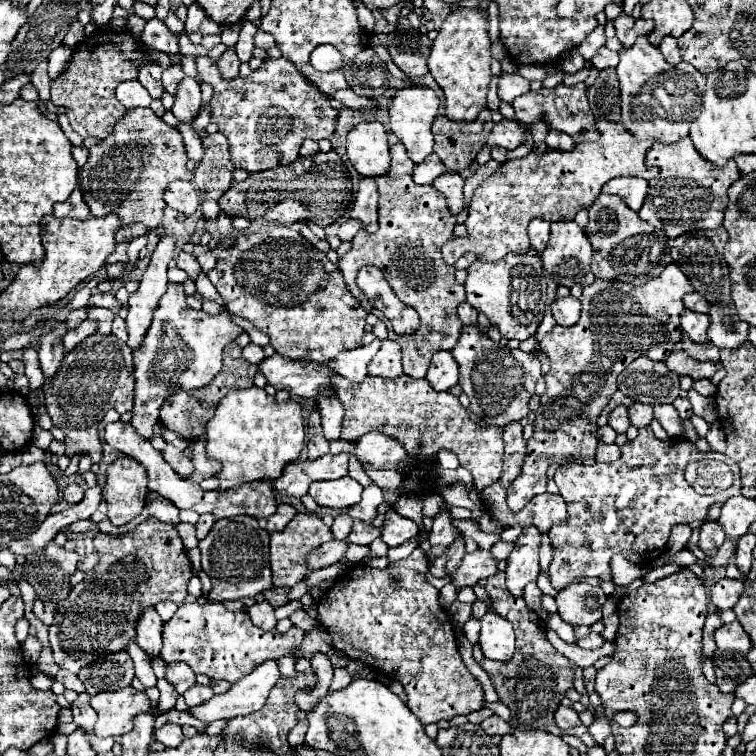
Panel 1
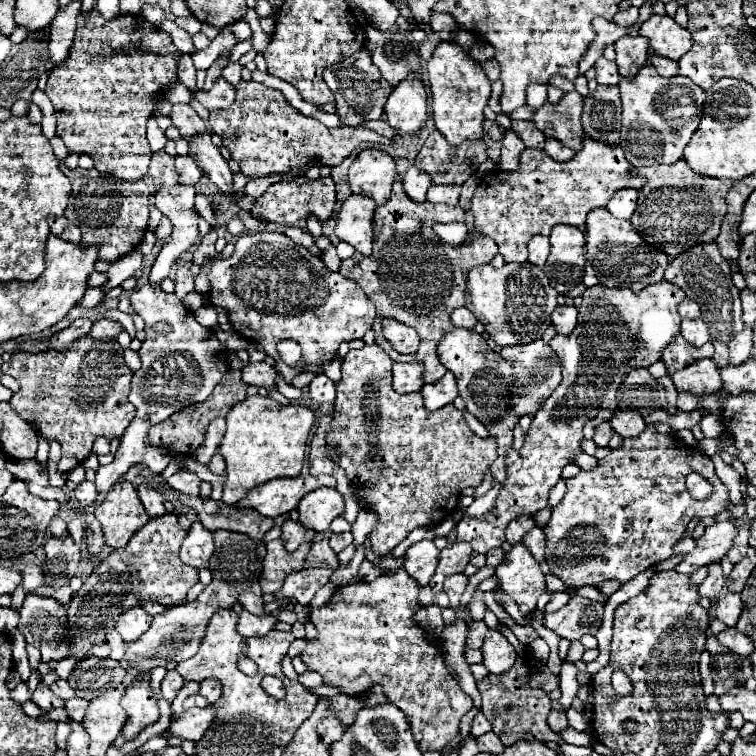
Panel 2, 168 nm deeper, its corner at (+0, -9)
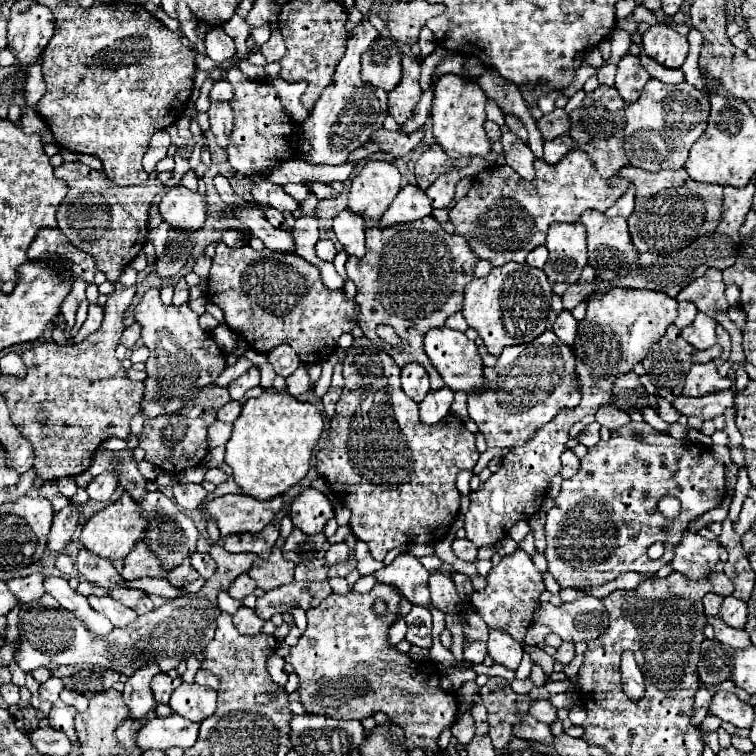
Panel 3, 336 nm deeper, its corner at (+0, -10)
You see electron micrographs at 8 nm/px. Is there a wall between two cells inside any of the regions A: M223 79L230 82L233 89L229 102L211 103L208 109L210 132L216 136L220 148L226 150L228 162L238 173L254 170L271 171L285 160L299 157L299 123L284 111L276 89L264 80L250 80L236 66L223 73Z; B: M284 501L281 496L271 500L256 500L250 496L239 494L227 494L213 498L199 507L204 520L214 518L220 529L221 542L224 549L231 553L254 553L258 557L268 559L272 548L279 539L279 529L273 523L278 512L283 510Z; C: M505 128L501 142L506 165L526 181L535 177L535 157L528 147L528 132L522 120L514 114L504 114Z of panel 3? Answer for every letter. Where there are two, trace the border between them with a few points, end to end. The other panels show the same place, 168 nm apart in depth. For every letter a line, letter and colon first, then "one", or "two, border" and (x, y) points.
A: two, border (229, 102), (232, 112), (232, 129), (225, 148)
B: two, border (272, 523), (260, 531), (234, 533), (226, 535), (221, 540)
C: two, border (506, 129), (508, 128), (513, 131), (526, 143)

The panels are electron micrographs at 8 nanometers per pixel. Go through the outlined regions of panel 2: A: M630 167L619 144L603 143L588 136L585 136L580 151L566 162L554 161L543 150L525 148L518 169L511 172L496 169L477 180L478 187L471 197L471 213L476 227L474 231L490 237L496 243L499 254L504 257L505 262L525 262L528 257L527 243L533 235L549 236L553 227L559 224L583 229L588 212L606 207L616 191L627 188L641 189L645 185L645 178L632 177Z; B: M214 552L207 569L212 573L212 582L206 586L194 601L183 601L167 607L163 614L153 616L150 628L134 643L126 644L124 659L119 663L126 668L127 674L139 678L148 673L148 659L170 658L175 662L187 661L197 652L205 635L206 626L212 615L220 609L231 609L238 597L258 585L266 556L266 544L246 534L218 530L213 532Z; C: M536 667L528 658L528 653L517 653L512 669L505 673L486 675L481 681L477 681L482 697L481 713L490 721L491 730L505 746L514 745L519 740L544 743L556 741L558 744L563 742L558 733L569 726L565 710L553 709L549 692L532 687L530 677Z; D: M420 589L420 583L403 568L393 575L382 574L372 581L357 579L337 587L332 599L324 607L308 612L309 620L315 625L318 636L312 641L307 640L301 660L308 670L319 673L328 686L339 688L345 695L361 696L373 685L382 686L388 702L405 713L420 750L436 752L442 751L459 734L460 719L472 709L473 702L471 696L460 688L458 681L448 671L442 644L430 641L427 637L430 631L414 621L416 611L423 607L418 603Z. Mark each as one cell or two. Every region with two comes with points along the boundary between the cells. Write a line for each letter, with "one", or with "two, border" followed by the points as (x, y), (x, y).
A: one
B: one
C: two, border (552, 708), (547, 714), (547, 724), (557, 733)
D: one

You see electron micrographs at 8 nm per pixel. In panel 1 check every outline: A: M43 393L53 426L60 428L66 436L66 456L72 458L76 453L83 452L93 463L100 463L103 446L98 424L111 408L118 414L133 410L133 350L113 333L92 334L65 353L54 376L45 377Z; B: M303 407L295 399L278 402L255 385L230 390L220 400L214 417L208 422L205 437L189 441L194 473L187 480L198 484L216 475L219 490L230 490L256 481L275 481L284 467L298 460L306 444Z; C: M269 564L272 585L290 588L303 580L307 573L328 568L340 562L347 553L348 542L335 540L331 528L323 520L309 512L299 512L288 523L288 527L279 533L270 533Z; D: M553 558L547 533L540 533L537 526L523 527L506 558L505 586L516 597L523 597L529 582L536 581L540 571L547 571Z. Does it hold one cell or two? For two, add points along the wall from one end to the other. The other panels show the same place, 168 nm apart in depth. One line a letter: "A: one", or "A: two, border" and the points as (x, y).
A: one
B: two, border (205, 437), (206, 454), (220, 463), (220, 471), (217, 475)
C: two, border (334, 540), (321, 543), (307, 556), (304, 560), (304, 566), (309, 571)
D: two, border (541, 533), (538, 548), (538, 564), (541, 570)

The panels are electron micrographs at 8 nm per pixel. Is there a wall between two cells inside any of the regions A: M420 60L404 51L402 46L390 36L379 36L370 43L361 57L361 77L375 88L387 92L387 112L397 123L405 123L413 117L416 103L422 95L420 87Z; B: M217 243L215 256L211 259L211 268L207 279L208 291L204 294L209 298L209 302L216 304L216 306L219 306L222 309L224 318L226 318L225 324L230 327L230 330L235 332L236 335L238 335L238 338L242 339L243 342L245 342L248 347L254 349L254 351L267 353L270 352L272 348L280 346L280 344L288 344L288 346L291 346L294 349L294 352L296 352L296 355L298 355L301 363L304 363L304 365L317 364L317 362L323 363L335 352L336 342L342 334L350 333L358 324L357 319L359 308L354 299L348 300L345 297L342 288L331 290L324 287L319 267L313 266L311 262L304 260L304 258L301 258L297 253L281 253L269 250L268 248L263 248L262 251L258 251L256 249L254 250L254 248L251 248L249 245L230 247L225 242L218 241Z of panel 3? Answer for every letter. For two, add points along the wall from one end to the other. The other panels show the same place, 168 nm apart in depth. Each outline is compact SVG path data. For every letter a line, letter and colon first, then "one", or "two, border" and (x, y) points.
A: two, border (404, 51), (400, 56), (401, 77), (387, 93)
B: one

